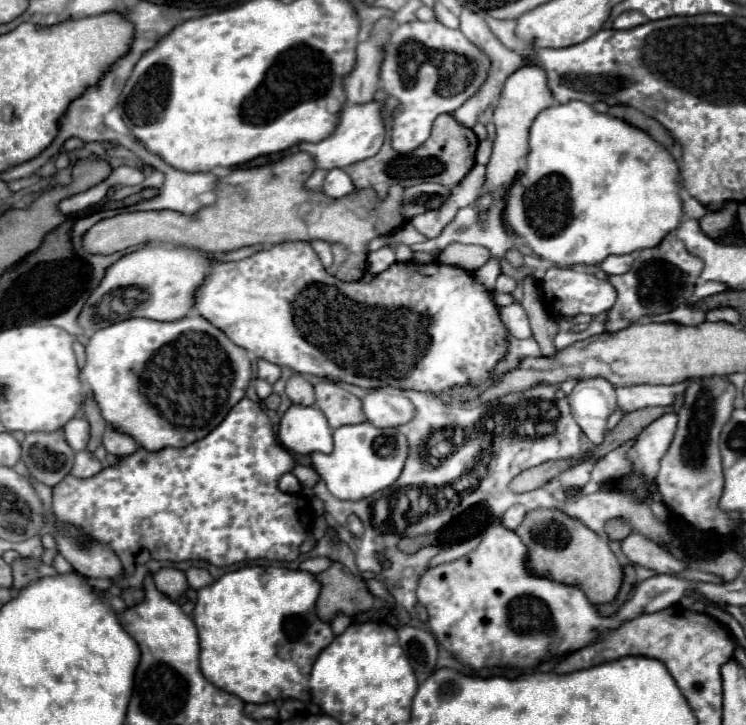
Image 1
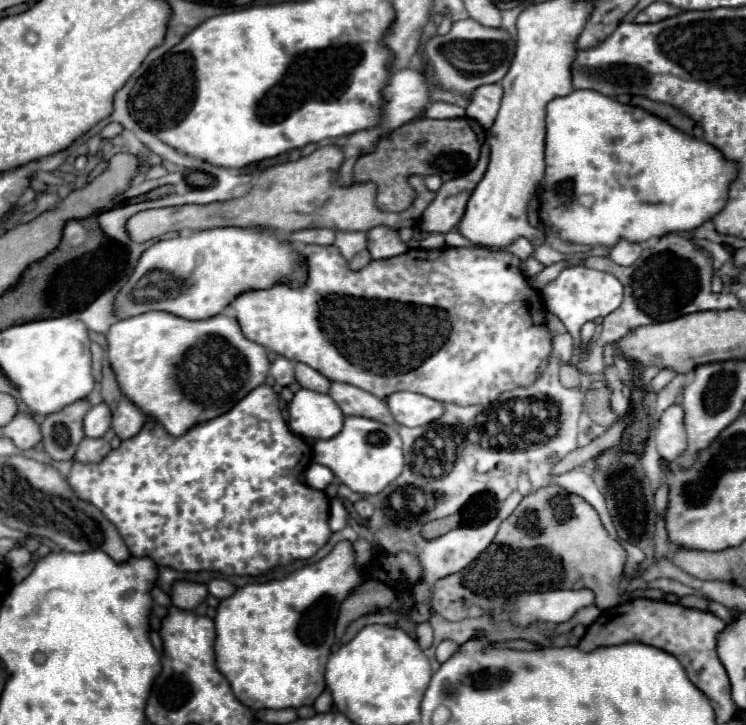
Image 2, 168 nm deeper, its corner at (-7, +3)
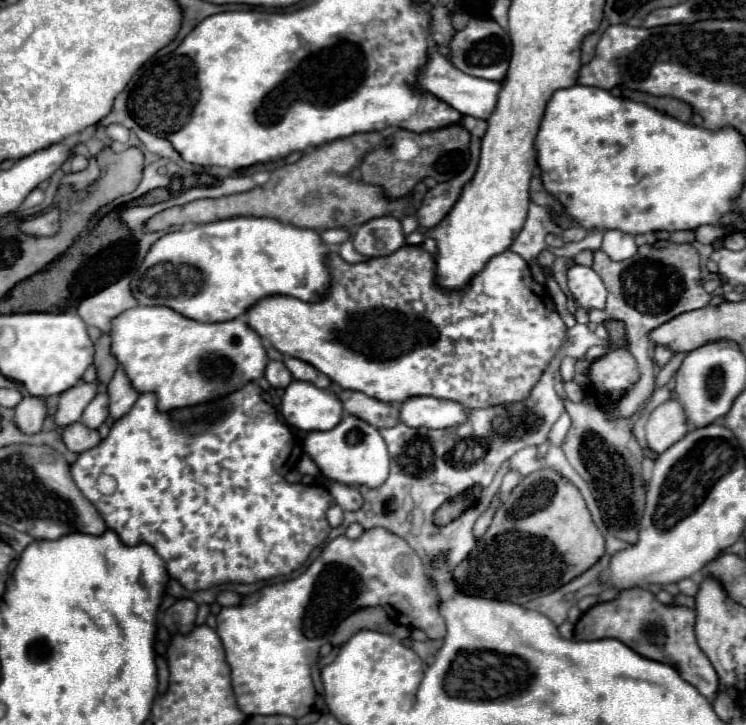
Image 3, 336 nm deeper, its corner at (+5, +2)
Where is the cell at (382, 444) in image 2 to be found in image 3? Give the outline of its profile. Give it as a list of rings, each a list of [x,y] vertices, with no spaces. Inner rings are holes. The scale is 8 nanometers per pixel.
[[[346,415],[330,431],[310,431],[304,441],[306,453],[314,459],[320,471],[338,483],[344,485],[366,485],[380,487],[388,477],[388,449],[380,431],[354,415]]]

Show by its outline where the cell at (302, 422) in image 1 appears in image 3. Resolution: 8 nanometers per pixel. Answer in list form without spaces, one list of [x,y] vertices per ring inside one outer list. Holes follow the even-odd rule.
[[[292,381],[282,395],[282,415],[286,423],[302,431],[328,431],[344,417],[340,397],[314,383]]]

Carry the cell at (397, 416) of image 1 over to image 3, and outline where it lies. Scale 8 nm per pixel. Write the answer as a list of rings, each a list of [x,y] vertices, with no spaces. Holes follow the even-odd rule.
[[[412,397],[402,403],[400,409],[402,423],[410,427],[444,429],[464,423],[466,407],[456,401],[436,399],[436,397]]]

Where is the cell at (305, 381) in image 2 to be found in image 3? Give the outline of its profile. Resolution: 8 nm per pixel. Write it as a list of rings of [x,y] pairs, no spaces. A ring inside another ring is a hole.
[[[284,357],[284,365],[290,369],[292,377],[298,379],[298,381],[310,381],[316,387],[322,387],[322,389],[328,389],[332,385],[332,381],[324,373],[320,373],[316,367],[312,367],[310,363],[306,363],[302,359]]]

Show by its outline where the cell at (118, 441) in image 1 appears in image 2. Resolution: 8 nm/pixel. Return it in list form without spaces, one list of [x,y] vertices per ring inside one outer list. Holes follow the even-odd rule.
[[[122,398],[112,416],[112,430],[116,432],[116,436],[120,440],[134,438],[142,430],[144,424],[146,424],[146,416],[134,404],[130,404],[126,398]]]

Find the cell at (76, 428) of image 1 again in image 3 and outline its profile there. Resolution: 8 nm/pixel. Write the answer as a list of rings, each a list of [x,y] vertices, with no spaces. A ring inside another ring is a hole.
[[[100,391],[82,413],[82,423],[90,429],[98,429],[108,419],[108,393]]]

